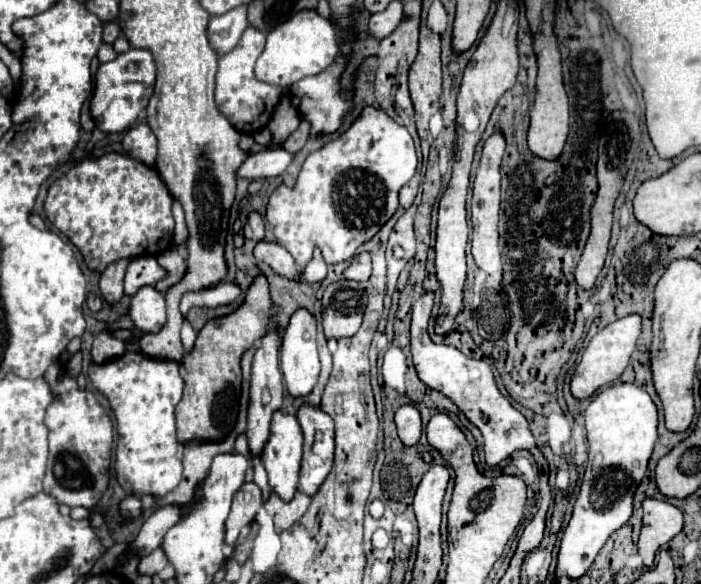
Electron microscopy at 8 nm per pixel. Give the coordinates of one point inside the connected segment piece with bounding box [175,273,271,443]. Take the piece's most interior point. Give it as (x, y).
(208, 409)

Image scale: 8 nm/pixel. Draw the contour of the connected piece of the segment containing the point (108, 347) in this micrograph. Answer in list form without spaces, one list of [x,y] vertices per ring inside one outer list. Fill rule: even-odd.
[[[103,331],[95,337],[93,341],[93,349],[91,349],[91,357],[95,365],[103,365],[105,361],[117,359],[121,357],[121,353],[125,353],[126,346],[123,345],[121,339],[115,339],[109,331]]]

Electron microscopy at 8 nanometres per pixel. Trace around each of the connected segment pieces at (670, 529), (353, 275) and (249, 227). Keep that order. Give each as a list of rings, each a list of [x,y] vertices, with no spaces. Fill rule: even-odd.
[[[659,499],[643,501],[643,527],[639,535],[639,555],[647,567],[653,565],[655,553],[683,529],[681,511]]]
[[[369,253],[357,255],[343,273],[345,279],[353,279],[353,281],[367,281],[369,275],[371,275],[371,257],[369,257]]]
[[[253,211],[247,219],[247,225],[243,229],[243,235],[245,239],[251,239],[251,241],[263,241],[263,233],[265,233],[265,223],[263,223],[263,217]]]

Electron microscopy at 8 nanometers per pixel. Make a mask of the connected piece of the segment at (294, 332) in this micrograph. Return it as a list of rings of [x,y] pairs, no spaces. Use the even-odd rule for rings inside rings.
[[[297,309],[283,333],[283,345],[281,345],[281,371],[285,385],[293,397],[307,395],[319,377],[319,355],[317,355],[317,343],[315,343],[315,317],[305,309]]]

